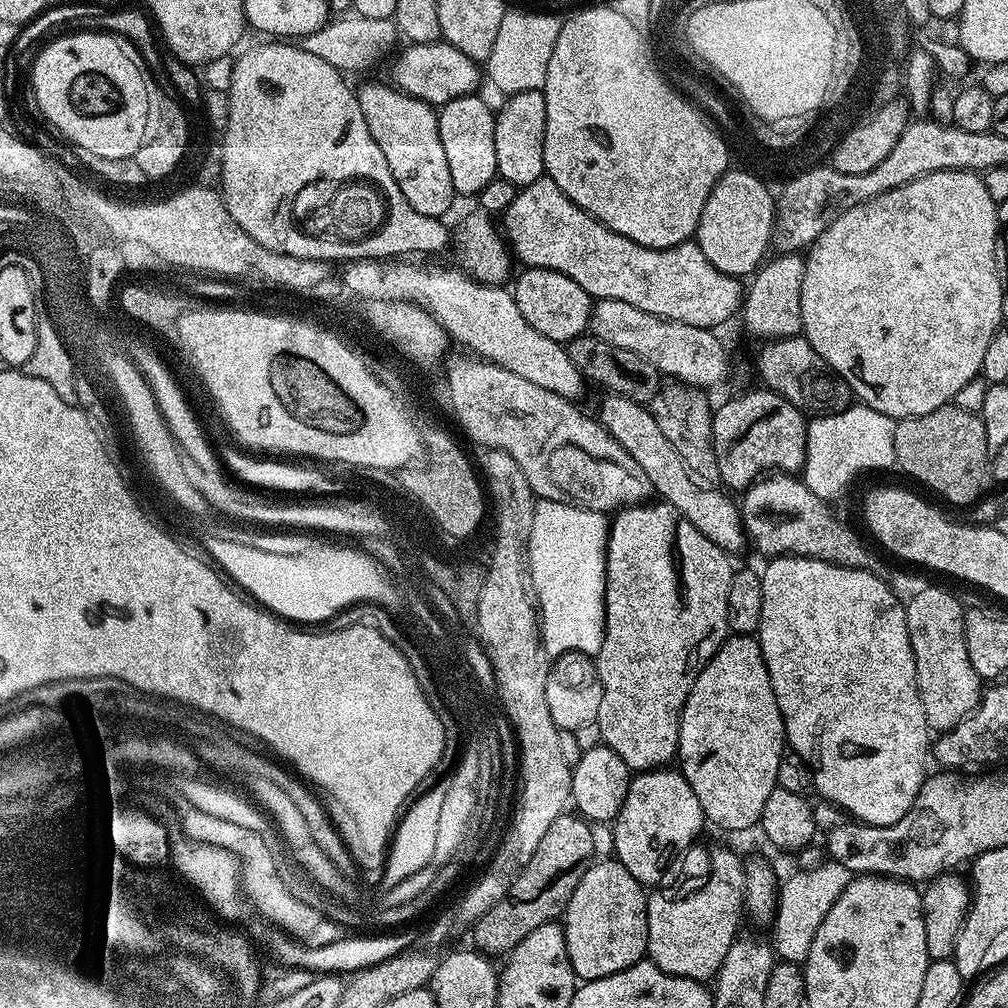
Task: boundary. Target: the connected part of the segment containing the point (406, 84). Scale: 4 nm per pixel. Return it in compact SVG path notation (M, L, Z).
M447 42L434 44L408 44L405 52L392 64L391 83L419 100L433 106L443 106L454 98L471 96L482 84L482 68L477 61L470 59L462 50Z

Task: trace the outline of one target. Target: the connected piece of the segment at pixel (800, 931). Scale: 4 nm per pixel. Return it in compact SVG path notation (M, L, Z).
M828 858L815 868L797 870L788 881L781 883L776 897L776 911L771 921L772 936L770 943L775 955L781 961L790 964L800 964L810 954L810 942L814 942L814 934L818 934L818 926L830 914L830 908L834 902L838 902L838 896L846 890L846 886L854 874L846 870L838 861Z

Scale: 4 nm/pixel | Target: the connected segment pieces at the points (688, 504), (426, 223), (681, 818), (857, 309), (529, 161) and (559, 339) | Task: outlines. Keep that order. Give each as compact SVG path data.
M608 394L605 397L600 404L598 421L617 440L618 445L642 466L643 473L650 478L655 495L663 503L677 508L685 520L689 520L694 527L702 530L702 534L706 534L706 538L710 538L710 542L714 542L714 546L718 546L723 552L735 554L743 544L746 544L744 524L740 520L737 501L723 496L728 494L719 487L705 486L688 471L678 450L670 446L670 438L662 434L651 407L634 402L625 396Z
M397 188L390 195L390 207L387 208L387 216L384 223L376 232L364 237L359 242L324 242L322 252L316 254L316 260L327 260L329 262L353 261L353 260L379 260L391 261L393 258L416 258L426 256L430 252L440 252L444 247L451 245L454 240L453 233L448 232L443 219L426 214L418 214L410 202L406 202L406 194Z
M665 766L633 775L626 790L626 802L622 802L622 810L611 828L615 859L634 874L638 883L656 886L663 881L660 879L668 863L699 841L696 839L706 828L706 821L702 806L698 806L698 797L690 790L690 782L686 782L680 771Z
M975 172L926 174L894 190L883 192L881 196L848 207L807 249L802 274L802 335L828 363L828 367L845 380L851 395L859 403L895 421L904 420L907 416L930 414L930 410L938 410L944 404L953 403L958 390L962 390L962 386L966 386L966 382L975 376L981 375L980 367L986 346L990 346L990 338L994 338L994 334L1002 328L1002 286L996 269L997 203L997 200L990 198L990 190L986 190L983 179Z
M526 90L507 97L503 102L505 104L496 112L494 126L496 174L519 190L545 175L546 98L541 90Z
M525 267L522 272L524 273L517 278L516 285L511 285L510 291L523 318L526 318L526 322L534 330L563 346L567 345L569 340L589 331L594 300L577 282L552 269Z

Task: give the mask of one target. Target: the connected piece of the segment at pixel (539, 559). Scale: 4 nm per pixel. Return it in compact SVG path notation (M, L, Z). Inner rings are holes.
M537 499L534 510L534 526L528 543L528 569L532 571L534 590L540 595L542 606L541 635L549 658L563 652L584 652L595 657L604 637L604 595L606 594L606 554L608 553L608 529L610 520L603 511L575 508L553 500Z

